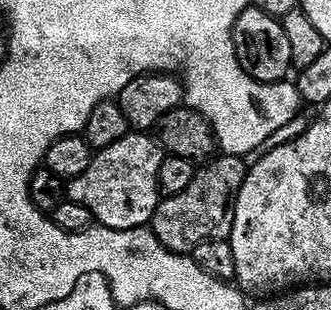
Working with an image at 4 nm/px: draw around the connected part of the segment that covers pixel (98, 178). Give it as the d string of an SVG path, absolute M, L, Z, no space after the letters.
M146 132L125 134L107 150L95 153L94 163L84 176L69 183L73 201L83 202L90 209L93 221L110 230L141 230L149 227L158 211L160 187L158 177L164 157L157 137L149 138Z

